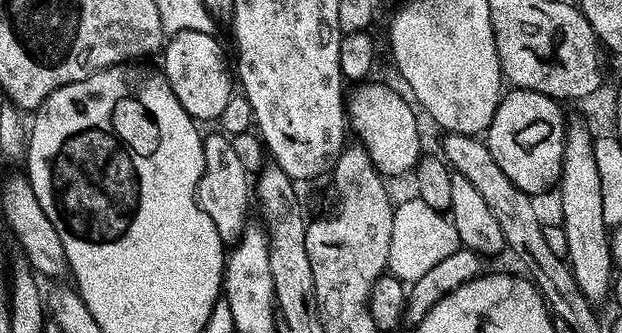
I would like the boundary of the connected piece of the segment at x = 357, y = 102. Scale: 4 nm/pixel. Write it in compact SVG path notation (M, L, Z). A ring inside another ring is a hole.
M360 82L346 100L346 120L356 131L359 143L370 154L374 166L385 178L406 174L420 161L420 128L416 125L417 109L407 104L398 93L384 84Z

